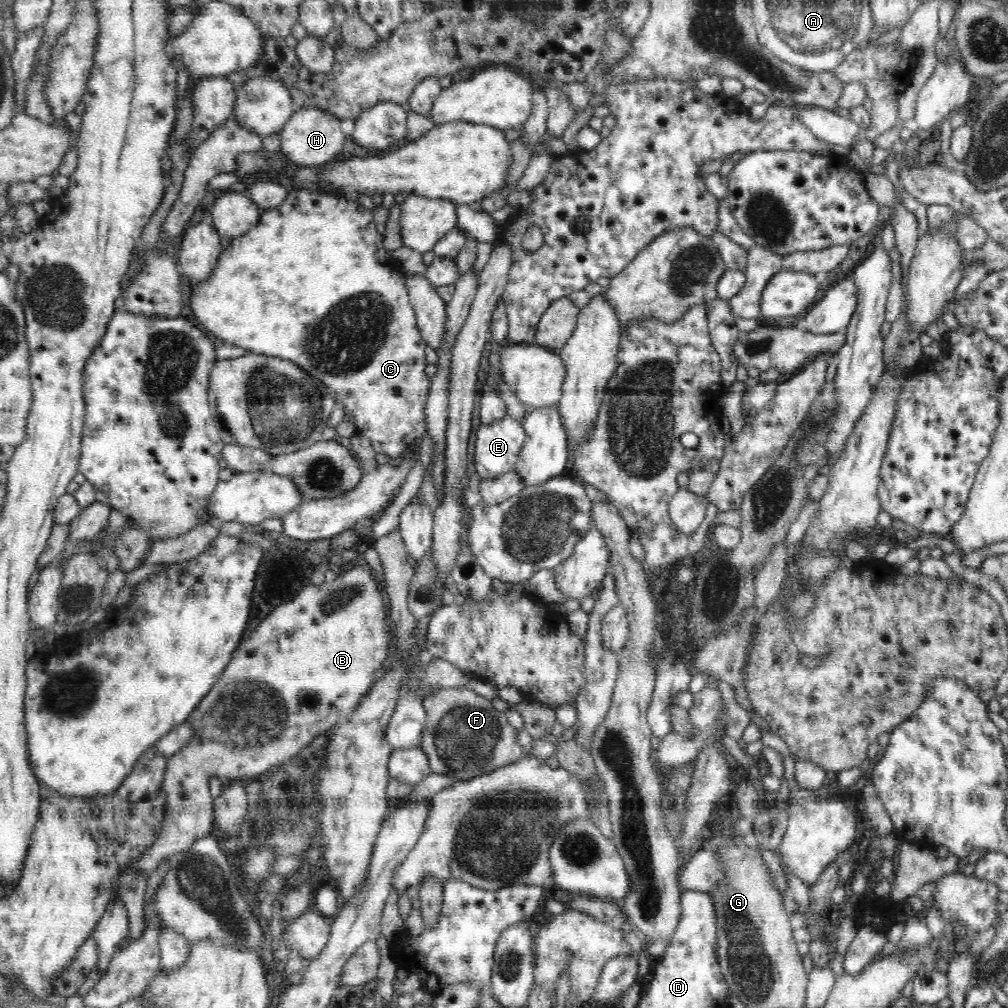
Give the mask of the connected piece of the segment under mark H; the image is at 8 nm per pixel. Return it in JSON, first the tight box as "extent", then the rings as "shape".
{"extent":[279,107,346,167],"shape":[[[298,107],[294,115],[286,122],[283,130],[279,133],[281,140],[280,152],[286,159],[302,165],[313,167],[314,165],[326,166],[334,160],[334,156],[342,150],[346,135],[340,127],[341,120],[328,112],[316,107]]]}

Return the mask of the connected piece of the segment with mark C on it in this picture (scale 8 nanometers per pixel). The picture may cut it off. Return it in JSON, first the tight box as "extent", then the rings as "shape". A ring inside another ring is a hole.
{"extent":[189,189,431,459],"shape":[[[292,189],[280,206],[262,210],[256,226],[232,238],[230,244],[232,248],[229,246],[221,252],[218,264],[214,267],[209,279],[201,283],[192,283],[189,308],[193,320],[198,320],[199,324],[202,324],[210,334],[230,344],[236,344],[240,348],[246,348],[252,353],[288,358],[314,378],[320,379],[334,393],[336,402],[344,406],[344,412],[352,415],[358,434],[368,438],[375,452],[397,459],[407,456],[406,452],[416,447],[417,441],[427,432],[425,408],[431,378],[424,371],[427,363],[424,354],[426,344],[417,327],[415,310],[410,304],[409,292],[406,288],[407,275],[389,268],[390,256],[383,242],[384,235],[378,233],[373,211],[362,207],[358,201],[346,200],[343,194],[336,196],[334,193]]]}

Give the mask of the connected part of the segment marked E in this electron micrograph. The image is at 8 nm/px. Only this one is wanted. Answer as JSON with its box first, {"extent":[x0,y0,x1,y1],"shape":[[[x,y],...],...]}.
{"extent":[474,414,526,479],"shape":[[[507,414],[498,422],[481,424],[476,435],[474,467],[478,477],[494,479],[515,468],[526,440],[521,421]]]}

